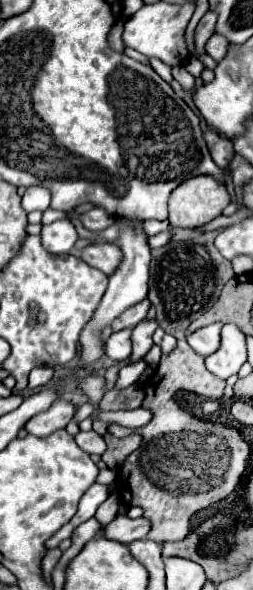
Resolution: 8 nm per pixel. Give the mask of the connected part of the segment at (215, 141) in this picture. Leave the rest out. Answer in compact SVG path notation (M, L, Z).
M210 127L206 129L204 137L206 137L206 143L208 143L208 149L210 149L210 155L212 155L212 159L216 161L216 165L218 165L218 167L228 167L228 161L232 159L232 153L234 153L232 143L220 139L220 137L216 135L216 131L212 131Z

